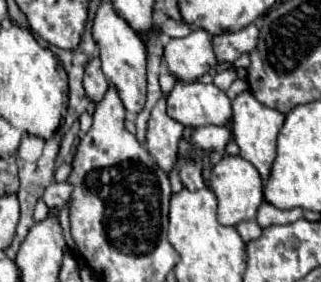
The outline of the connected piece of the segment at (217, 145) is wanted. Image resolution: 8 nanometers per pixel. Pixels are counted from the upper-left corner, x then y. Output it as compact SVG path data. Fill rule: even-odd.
M202 126L192 132L190 140L196 148L224 152L226 144L232 140L232 134L226 126Z

